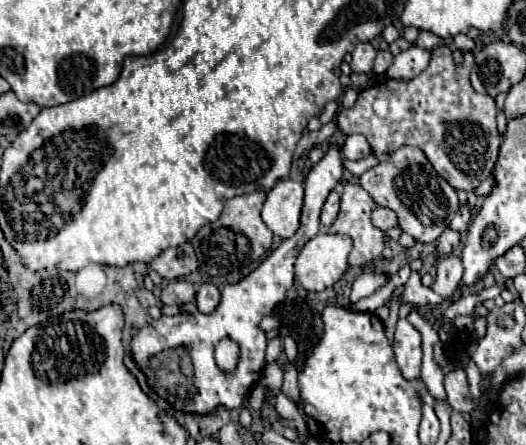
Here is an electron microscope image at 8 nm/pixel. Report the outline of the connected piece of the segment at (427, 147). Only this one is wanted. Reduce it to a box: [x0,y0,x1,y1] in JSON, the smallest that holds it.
[338,47,500,191]

